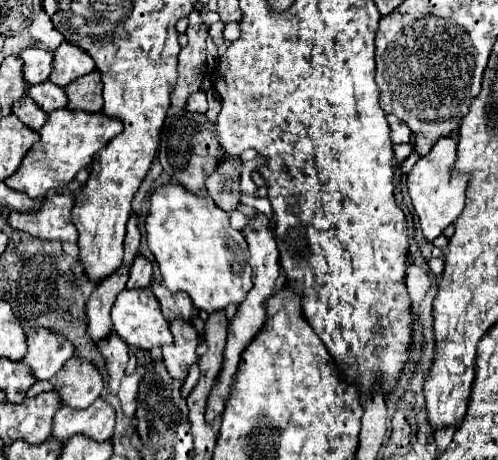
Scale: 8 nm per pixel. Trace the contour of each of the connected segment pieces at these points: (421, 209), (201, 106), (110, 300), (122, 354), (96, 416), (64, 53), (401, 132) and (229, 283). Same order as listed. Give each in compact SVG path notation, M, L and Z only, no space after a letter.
M453 137L439 139L429 155L421 157L413 171L407 175L407 187L413 201L413 207L419 215L419 223L423 229L423 235L433 241L443 233L447 225L451 225L465 207L465 191L469 185L467 175L455 177L455 159L457 159L457 141Z
M197 91L189 97L187 101L187 111L193 111L193 113L207 113L207 97L203 91Z
M121 265L115 275L111 275L109 279L103 279L103 283L99 283L95 287L95 291L87 303L87 317L89 317L87 333L93 343L99 343L101 339L107 339L113 333L113 323L111 323L109 311L115 303L115 297L125 289L127 275L129 275L129 267Z
M111 335L111 339L107 339L107 343L101 343L99 353L105 357L105 369L109 373L109 391L113 395L117 395L119 389L119 381L125 375L125 367L127 367L127 343L119 337L119 335Z
M101 397L87 411L67 411L61 407L55 413L51 437L65 443L73 435L87 435L93 441L107 441L115 429L115 411Z
M61 43L59 49L53 53L53 71L49 75L49 81L59 87L65 87L81 75L91 73L93 69L95 63L85 51L79 51L69 43Z
M387 115L387 121L389 121L389 127L391 127L391 141L393 141L393 145L411 141L411 131L405 127L403 121L395 119L395 115Z
M165 183L153 189L149 213L145 219L145 231L147 231L147 245L155 255L165 287L169 291L185 291L195 303L195 309L213 313L225 309L227 305L239 305L245 299L247 291L253 287L245 237L243 233L231 229L229 213L219 209L207 195L191 193L183 185L173 185L173 183Z

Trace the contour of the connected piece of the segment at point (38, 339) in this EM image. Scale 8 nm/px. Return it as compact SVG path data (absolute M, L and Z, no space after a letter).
M31 327L27 331L27 353L23 363L31 369L37 381L51 379L73 355L75 349L67 339L43 327Z

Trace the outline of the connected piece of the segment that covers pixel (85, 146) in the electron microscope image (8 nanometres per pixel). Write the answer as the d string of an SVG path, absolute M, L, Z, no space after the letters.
M69 109L53 111L47 117L47 123L39 129L39 143L27 151L19 169L5 181L5 185L31 199L43 199L49 189L61 189L71 183L75 175L91 163L93 155L121 131L121 123L103 113L71 113Z

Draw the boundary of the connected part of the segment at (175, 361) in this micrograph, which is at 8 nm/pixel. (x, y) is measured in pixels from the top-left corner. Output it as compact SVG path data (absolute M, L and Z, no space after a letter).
M175 317L169 323L169 329L173 333L173 343L163 345L163 359L167 365L167 371L175 379L185 379L187 369L199 361L195 349L197 349L197 331L191 323L187 323L183 317Z

